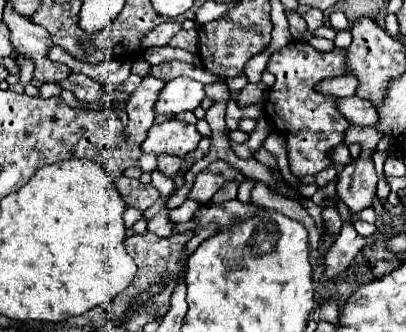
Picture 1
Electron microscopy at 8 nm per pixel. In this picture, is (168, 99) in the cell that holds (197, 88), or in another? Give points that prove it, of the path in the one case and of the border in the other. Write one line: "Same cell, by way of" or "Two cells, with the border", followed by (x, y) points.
Same cell, by way of (183, 102)

